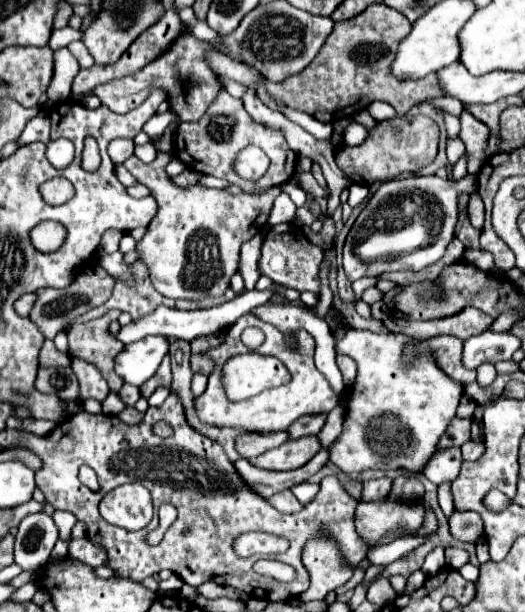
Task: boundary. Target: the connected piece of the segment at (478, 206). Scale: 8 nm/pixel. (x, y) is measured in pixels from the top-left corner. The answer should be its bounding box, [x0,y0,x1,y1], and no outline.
[468,192,484,230]

